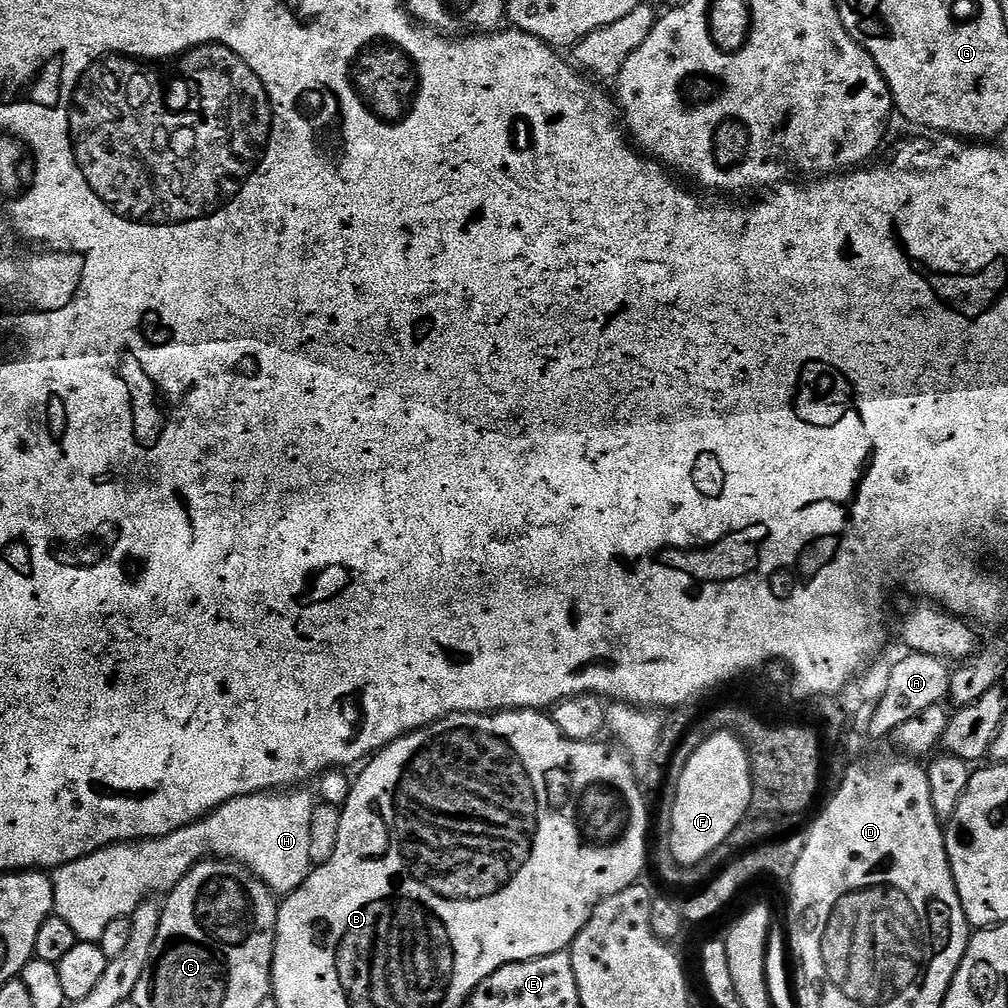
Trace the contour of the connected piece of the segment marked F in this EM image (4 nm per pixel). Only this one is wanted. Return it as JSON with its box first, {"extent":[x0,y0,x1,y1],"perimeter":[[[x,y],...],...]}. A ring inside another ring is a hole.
{"extent":[668,730,752,865],"perimeter":[[[716,730],[705,735],[704,741],[690,754],[682,774],[674,781],[676,797],[672,800],[672,829],[668,832],[668,848],[671,859],[682,865],[697,864],[709,856],[749,815],[752,803],[752,763],[748,760],[748,750],[741,737],[731,730]]]}

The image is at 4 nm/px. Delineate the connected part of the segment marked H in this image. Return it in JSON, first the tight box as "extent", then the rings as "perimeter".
{"extent":[51,790,340,944],"perimeter":[[[273,790],[234,798],[221,808],[215,808],[203,820],[187,824],[168,836],[109,844],[106,848],[99,848],[94,854],[63,864],[51,873],[55,915],[70,925],[77,941],[95,944],[102,938],[106,926],[114,922],[114,918],[131,917],[132,911],[151,897],[148,896],[151,892],[171,892],[178,886],[178,882],[182,882],[182,878],[186,878],[188,871],[205,857],[235,860],[237,864],[243,864],[248,871],[253,872],[277,897],[287,896],[289,892],[298,890],[302,882],[306,882],[314,865],[325,864],[334,854],[334,846],[338,846],[340,808],[320,802],[312,812],[311,794],[300,791],[304,790]]]}

